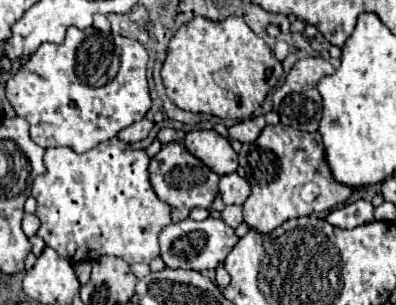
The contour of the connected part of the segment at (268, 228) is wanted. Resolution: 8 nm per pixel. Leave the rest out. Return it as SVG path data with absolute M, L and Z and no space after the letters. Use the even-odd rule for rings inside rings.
M281 123L267 125L257 137L257 141L243 145L239 153L237 173L251 185L251 195L243 203L245 223L249 225L249 229L255 229L259 233L271 233L277 225L287 219L329 211L337 205L343 205L353 193L351 187L341 185L331 177L329 167L323 159L321 135L317 131L303 133ZM307 183L313 183L319 189L313 201L305 201L301 197L301 191Z

